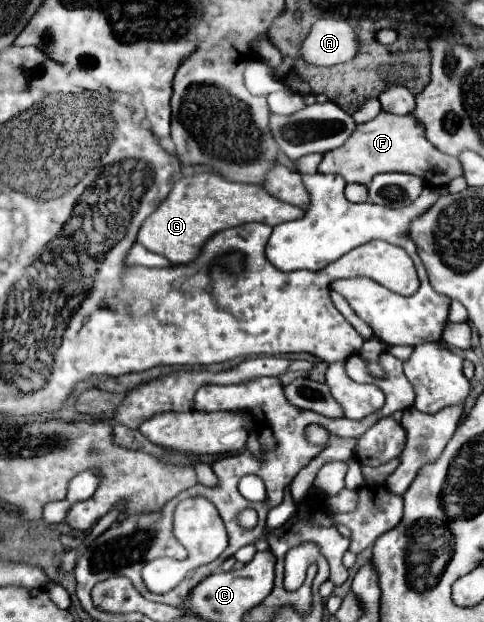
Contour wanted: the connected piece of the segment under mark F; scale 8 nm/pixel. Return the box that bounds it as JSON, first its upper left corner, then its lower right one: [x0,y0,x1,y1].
[319,112,463,186]

